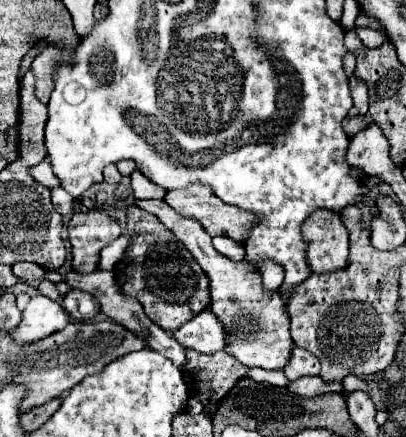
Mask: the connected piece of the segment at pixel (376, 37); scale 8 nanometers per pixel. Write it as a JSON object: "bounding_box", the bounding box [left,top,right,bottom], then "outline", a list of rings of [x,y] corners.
{"bounding_box":[355,28,387,48],"outline":[[[357,28],[355,30],[357,36],[361,38],[361,42],[367,46],[367,48],[379,48],[387,42],[385,34],[381,30],[375,30],[375,28]]]}

